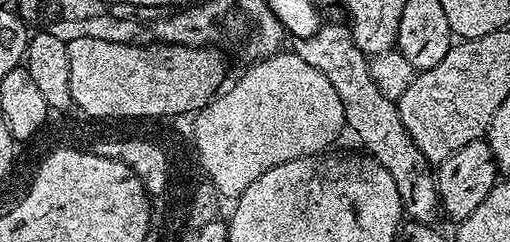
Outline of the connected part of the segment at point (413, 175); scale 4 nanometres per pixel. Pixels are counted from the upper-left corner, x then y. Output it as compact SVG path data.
M322 23L318 32L305 39L298 39L295 51L307 66L315 66L335 86L335 94L343 102L343 114L348 131L353 131L361 139L366 153L395 178L395 190L399 190L399 198L404 215L418 224L432 225L433 219L439 216L437 203L437 178L434 165L415 146L411 134L403 126L403 118L399 118L396 103L385 96L384 91L375 84L369 69L370 57L359 50L353 41L353 33L344 23Z

